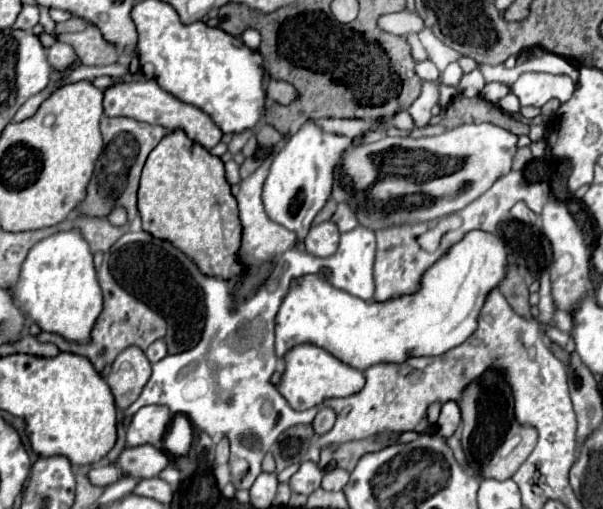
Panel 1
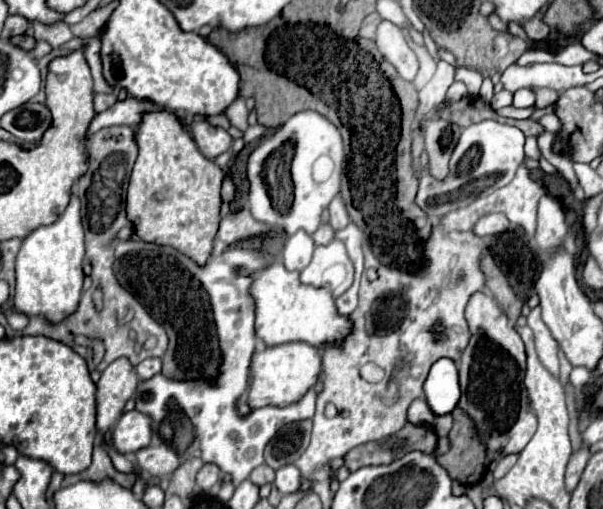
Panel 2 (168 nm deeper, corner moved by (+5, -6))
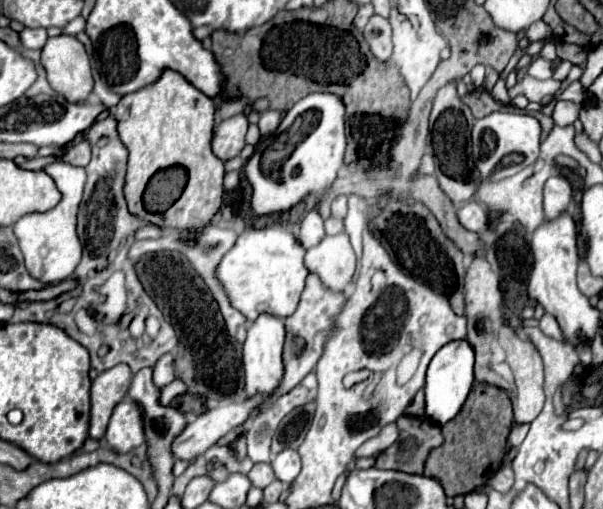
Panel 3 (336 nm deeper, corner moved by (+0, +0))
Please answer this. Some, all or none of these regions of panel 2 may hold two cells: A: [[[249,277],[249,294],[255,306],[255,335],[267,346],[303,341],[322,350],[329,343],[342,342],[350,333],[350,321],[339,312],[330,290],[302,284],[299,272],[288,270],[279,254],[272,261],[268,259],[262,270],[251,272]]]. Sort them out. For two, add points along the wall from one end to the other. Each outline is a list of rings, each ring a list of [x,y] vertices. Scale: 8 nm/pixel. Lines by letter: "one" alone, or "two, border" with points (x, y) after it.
A: one

